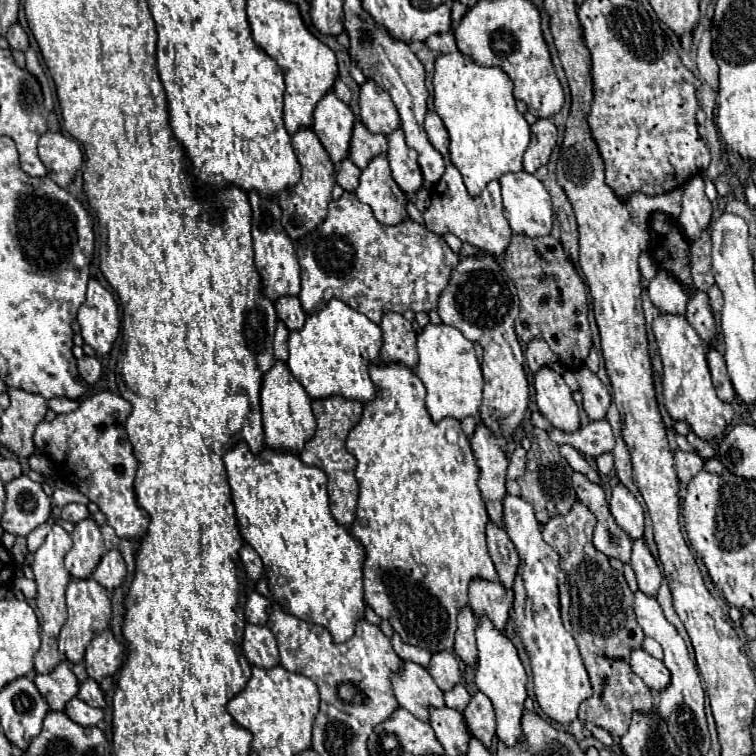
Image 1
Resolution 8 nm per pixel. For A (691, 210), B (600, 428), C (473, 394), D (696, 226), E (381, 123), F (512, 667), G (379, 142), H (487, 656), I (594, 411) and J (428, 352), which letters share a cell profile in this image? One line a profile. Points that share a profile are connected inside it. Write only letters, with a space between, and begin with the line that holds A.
A D
B
C J
E
F H
G
I

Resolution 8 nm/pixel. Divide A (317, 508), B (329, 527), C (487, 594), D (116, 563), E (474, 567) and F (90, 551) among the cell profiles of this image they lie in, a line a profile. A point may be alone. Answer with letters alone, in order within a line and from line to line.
A B
C
D
E
F

